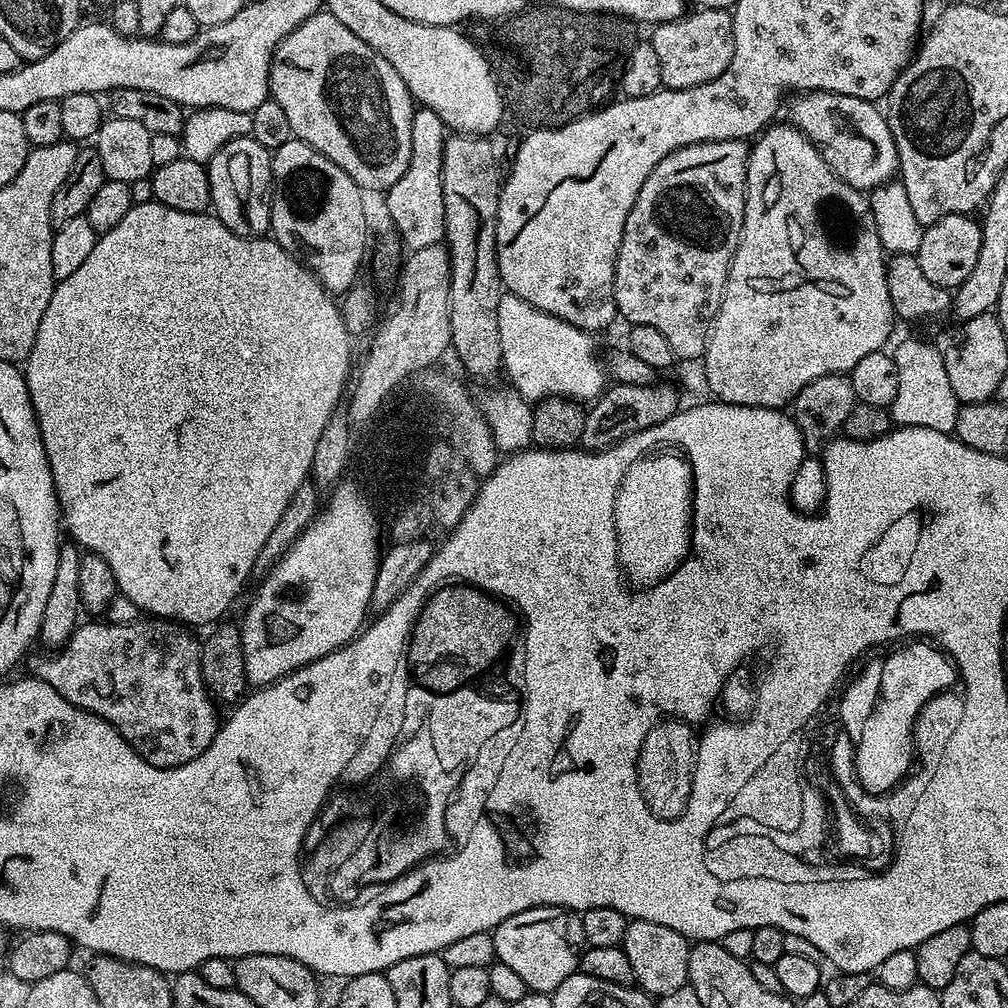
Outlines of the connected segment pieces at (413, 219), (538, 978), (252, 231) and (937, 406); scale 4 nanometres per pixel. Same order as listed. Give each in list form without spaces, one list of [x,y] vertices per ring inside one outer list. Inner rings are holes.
[[[417,107],[410,126],[410,166],[406,166],[406,174],[402,174],[386,193],[388,216],[405,249],[434,246],[444,240],[446,202],[442,202],[442,154],[445,139],[446,126],[442,118],[438,118],[434,110]]]
[[[541,906],[522,910],[518,914],[506,918],[506,922],[498,925],[492,932],[492,937],[494,938],[496,960],[501,964],[510,966],[510,970],[517,972],[522,978],[522,982],[526,982],[529,992],[546,992],[549,994],[555,992],[558,986],[562,986],[562,982],[566,982],[566,978],[570,978],[573,972],[579,969],[580,953],[586,947],[580,916],[567,908]]]
[[[251,135],[226,142],[206,165],[210,182],[210,208],[234,234],[260,238],[272,226],[272,152]]]
[[[904,340],[896,349],[891,349],[890,355],[898,370],[898,394],[894,394],[890,409],[895,423],[905,428],[955,433],[958,410],[962,405],[950,387],[943,351],[924,340]]]

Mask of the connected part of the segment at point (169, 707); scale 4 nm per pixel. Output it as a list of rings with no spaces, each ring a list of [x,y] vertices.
[[[137,618],[128,624],[81,623],[63,648],[49,651],[36,660],[35,679],[50,682],[66,702],[100,716],[117,728],[126,742],[145,760],[159,768],[182,766],[198,758],[214,742],[222,723],[216,717],[217,701],[200,673],[201,641],[191,636],[185,625],[174,620]]]

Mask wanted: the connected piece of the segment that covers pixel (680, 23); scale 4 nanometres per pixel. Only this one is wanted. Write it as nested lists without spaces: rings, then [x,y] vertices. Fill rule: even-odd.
[[[702,8],[689,11],[665,24],[655,25],[651,29],[650,42],[658,54],[658,62],[662,69],[662,85],[665,88],[693,88],[699,84],[710,82],[722,74],[730,66],[730,58],[734,54],[736,37],[732,23],[731,11],[727,8]]]

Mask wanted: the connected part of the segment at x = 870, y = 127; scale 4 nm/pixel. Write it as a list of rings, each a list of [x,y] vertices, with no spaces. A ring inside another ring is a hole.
[[[806,92],[803,94],[796,94],[791,97],[792,105],[789,106],[788,112],[790,123],[793,128],[797,128],[799,132],[807,138],[812,145],[814,145],[822,154],[822,158],[830,166],[830,170],[834,170],[834,174],[838,178],[842,178],[842,182],[846,182],[850,186],[861,190],[871,190],[873,188],[883,188],[885,184],[889,183],[897,175],[900,159],[898,158],[898,150],[894,146],[894,134],[890,134],[890,126],[888,125],[887,115],[883,111],[880,112],[875,103],[871,100],[863,100],[862,98],[850,98],[850,94],[838,94],[837,92]]]

